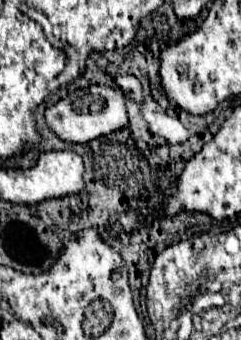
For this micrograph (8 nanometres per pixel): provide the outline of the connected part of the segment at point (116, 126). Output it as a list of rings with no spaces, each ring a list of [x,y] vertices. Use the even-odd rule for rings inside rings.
[[[89,86],[85,90],[75,90],[65,100],[47,108],[45,118],[47,118],[47,124],[51,126],[51,130],[59,138],[63,138],[67,142],[75,142],[75,144],[85,144],[85,142],[97,140],[101,136],[107,136],[111,132],[125,130],[129,126],[125,96],[109,86]]]

